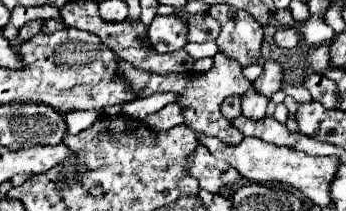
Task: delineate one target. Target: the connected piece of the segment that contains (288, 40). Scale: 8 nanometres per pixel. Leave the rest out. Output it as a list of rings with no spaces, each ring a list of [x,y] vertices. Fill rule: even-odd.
[[[280,27],[276,33],[274,33],[274,43],[278,47],[296,47],[300,41],[300,33],[296,27]]]

